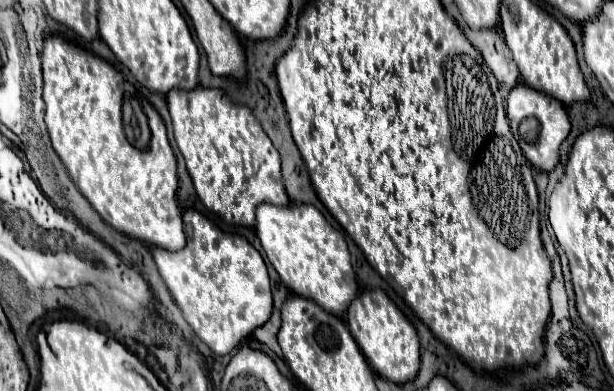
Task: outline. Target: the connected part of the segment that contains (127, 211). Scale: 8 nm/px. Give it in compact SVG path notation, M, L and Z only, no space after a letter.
M61 37L45 39L41 59L49 139L73 183L103 221L119 233L167 251L179 251L185 245L185 231L177 205L177 159L159 113L155 111L153 149L139 151L123 133L123 91L115 67Z

